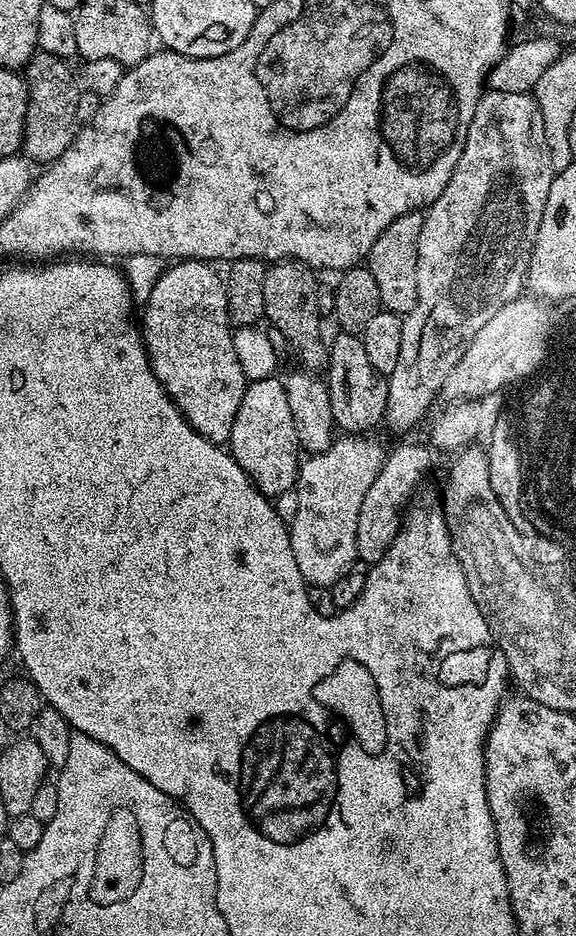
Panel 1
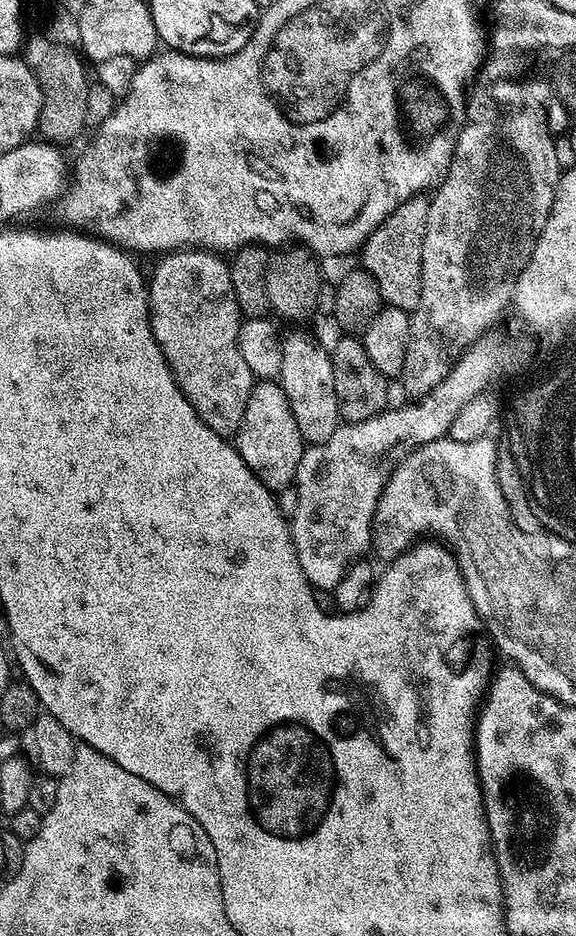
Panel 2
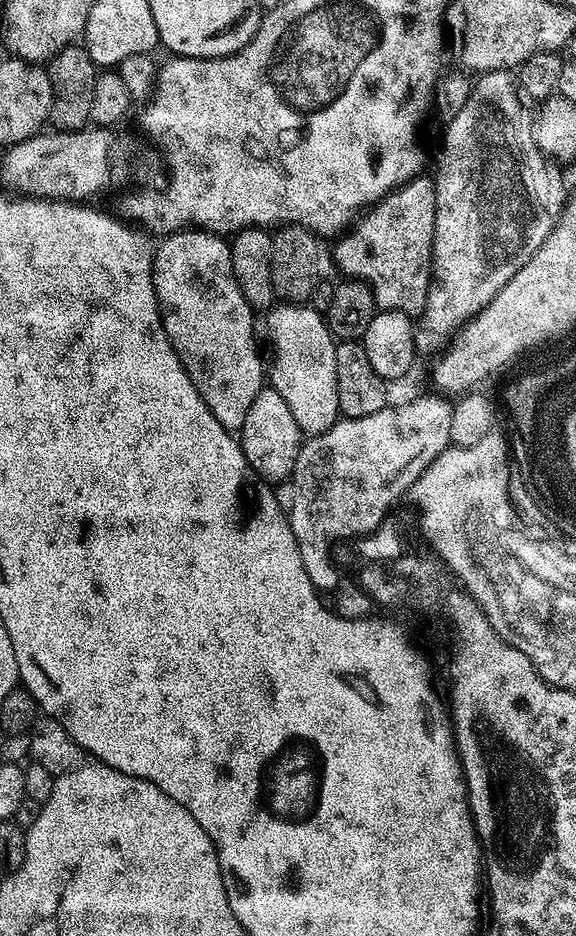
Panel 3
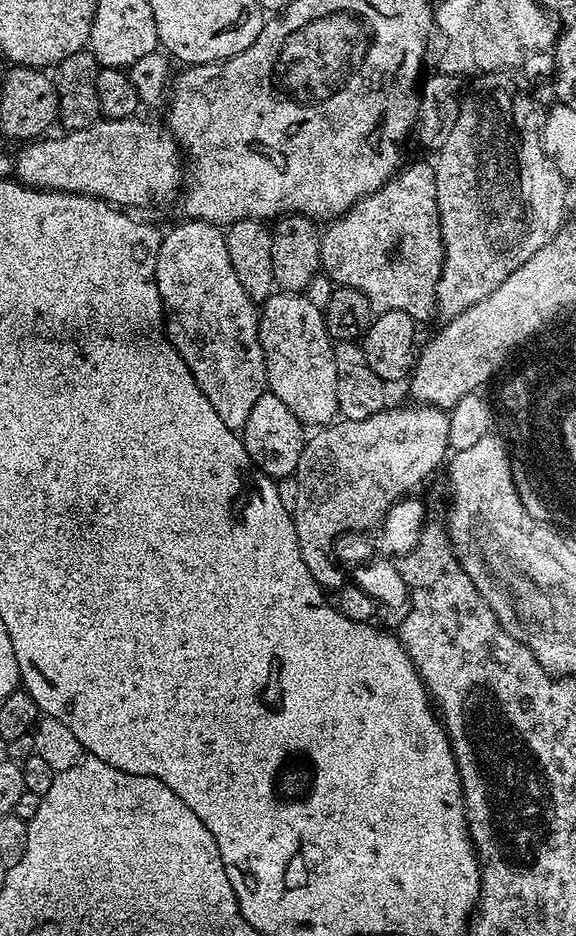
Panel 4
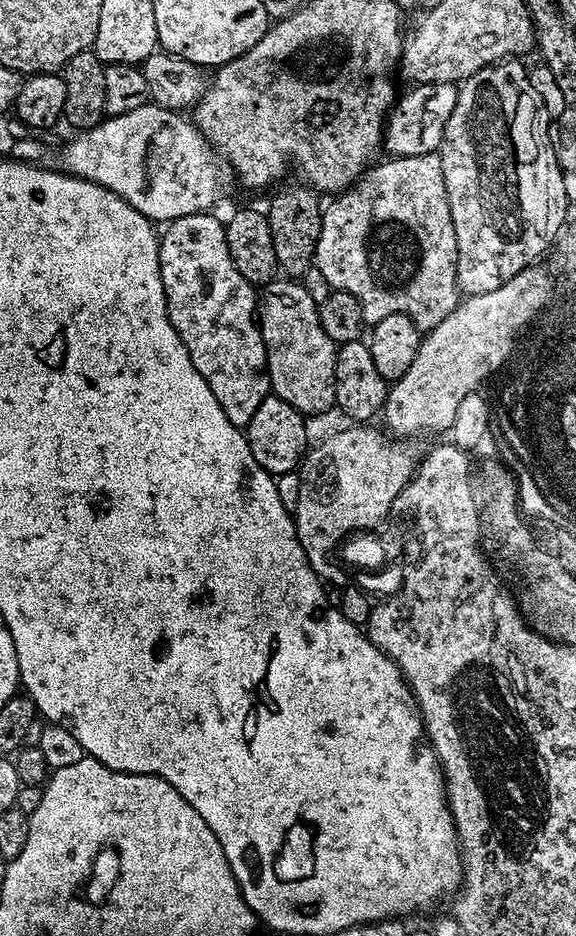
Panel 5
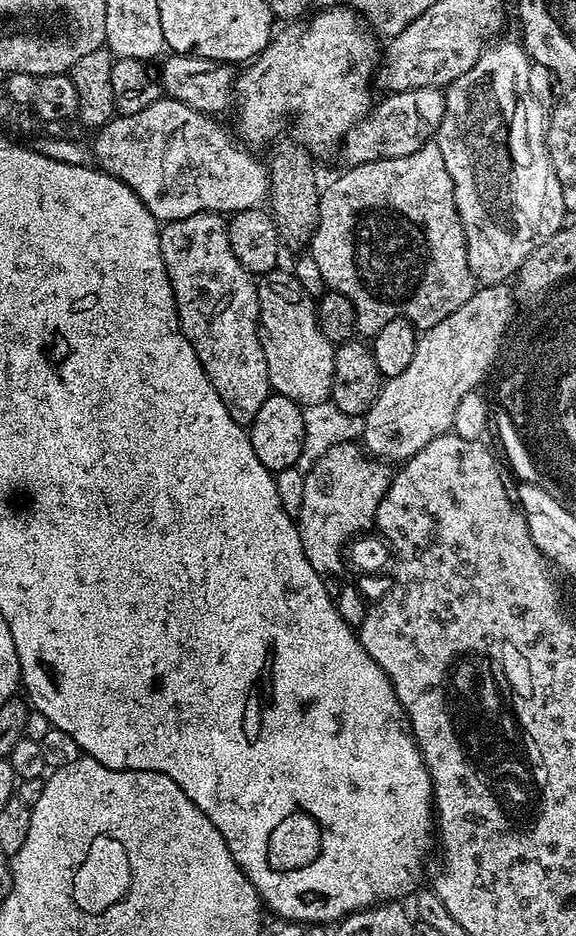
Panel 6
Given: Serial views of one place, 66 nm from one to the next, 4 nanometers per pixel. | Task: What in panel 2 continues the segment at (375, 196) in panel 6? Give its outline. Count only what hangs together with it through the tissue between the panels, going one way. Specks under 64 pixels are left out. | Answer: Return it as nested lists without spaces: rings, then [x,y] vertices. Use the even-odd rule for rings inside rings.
[[[423,195],[410,198],[387,216],[366,238],[358,253],[363,271],[378,282],[380,299],[387,307],[415,312],[422,298],[422,244],[426,242],[428,200]]]

